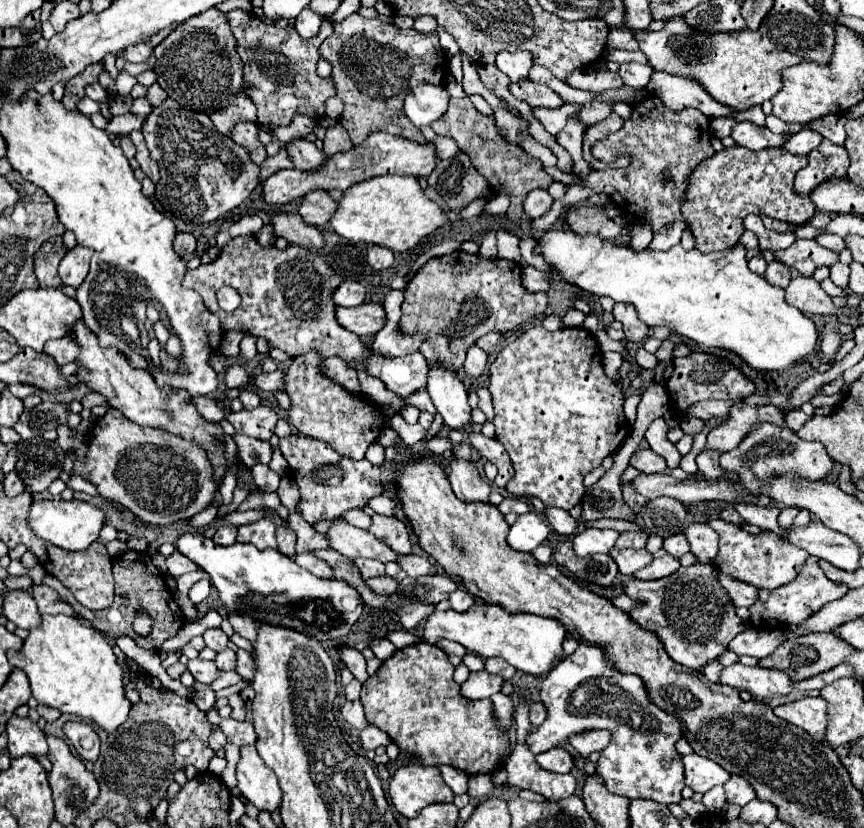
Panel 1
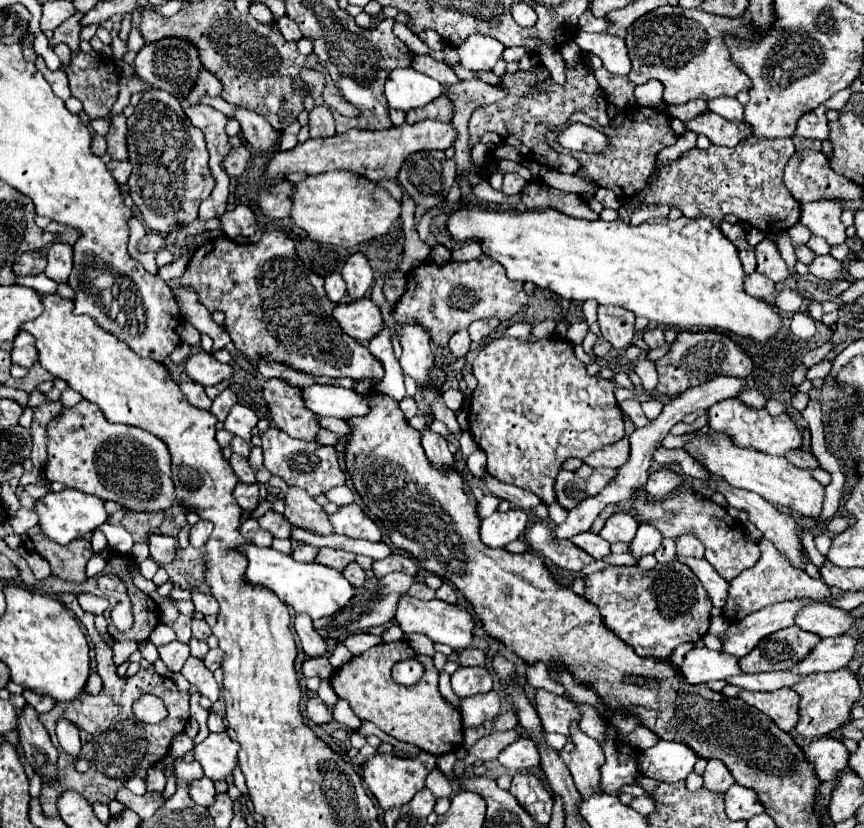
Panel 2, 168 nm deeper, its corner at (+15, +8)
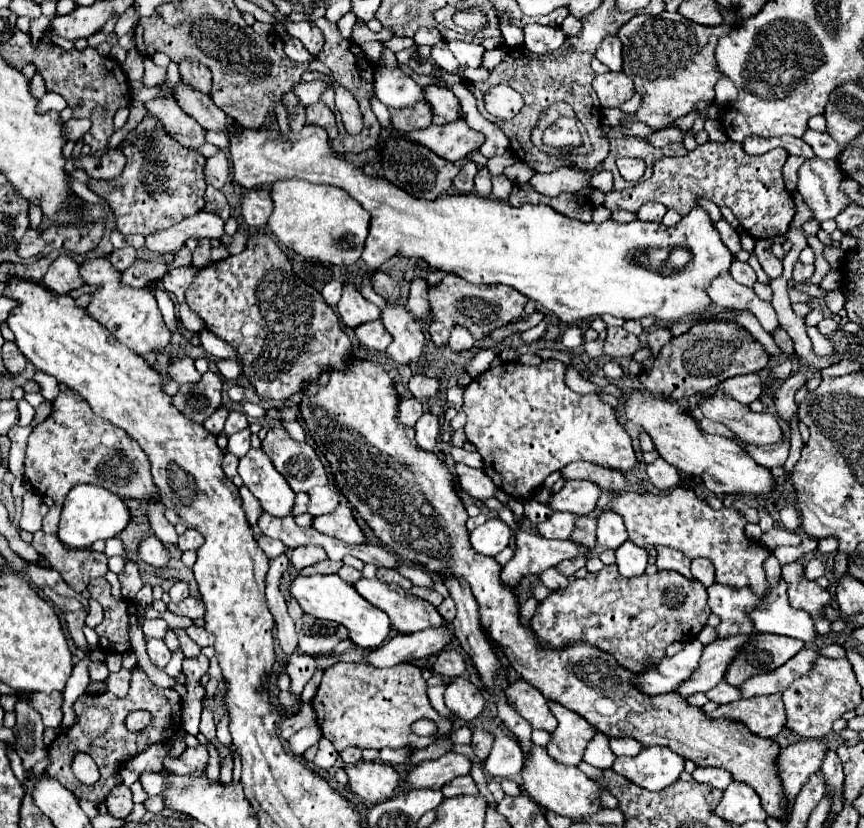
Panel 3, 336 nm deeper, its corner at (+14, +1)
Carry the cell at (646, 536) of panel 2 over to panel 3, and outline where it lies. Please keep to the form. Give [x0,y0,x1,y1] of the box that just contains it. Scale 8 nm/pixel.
[616,541,648,577]

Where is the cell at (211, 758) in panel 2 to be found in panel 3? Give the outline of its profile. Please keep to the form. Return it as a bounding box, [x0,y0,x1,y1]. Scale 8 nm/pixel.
[162,745,208,775]

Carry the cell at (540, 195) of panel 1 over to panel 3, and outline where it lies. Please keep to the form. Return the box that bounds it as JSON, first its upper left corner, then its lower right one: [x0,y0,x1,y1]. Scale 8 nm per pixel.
[492,175,512,199]

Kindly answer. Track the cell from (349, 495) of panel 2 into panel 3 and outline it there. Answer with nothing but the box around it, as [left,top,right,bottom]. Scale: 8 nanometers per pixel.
[308,487,340,517]

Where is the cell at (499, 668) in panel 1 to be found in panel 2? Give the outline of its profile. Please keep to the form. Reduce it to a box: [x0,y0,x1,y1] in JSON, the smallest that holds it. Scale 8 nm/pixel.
[459,648,487,666]

